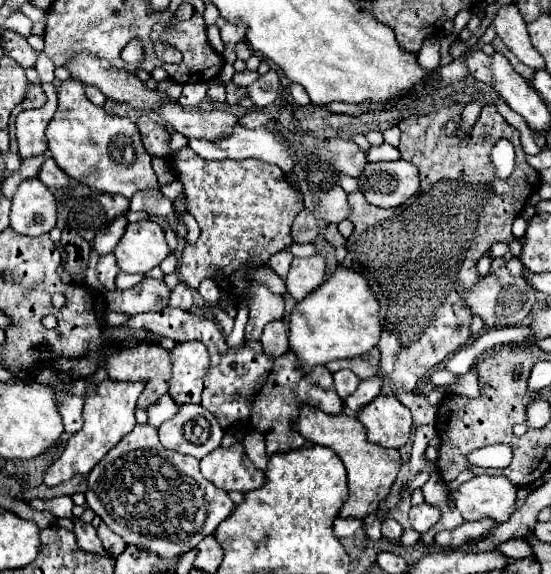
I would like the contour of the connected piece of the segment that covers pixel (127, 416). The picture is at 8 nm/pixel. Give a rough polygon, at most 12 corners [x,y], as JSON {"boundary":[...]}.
{"boundary":[[103,380],[83,428],[47,468],[57,486],[93,466],[135,426],[145,382]]}

